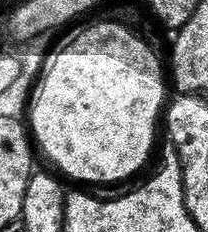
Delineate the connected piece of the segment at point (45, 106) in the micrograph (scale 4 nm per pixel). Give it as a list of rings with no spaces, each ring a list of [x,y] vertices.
[[[114,20],[106,21],[107,22],[95,22],[92,24],[92,26],[87,26],[84,28],[84,30],[77,31],[76,34],[64,44],[64,46],[57,47],[56,50],[44,60],[43,75],[40,76],[39,83],[36,84],[35,91],[33,91],[31,94],[31,122],[29,121],[29,130],[33,135],[34,141],[37,143],[37,146],[37,141],[39,141],[40,148],[43,149],[53,161],[55,161],[56,168],[54,167],[54,169],[56,171],[64,170],[64,172],[67,173],[69,177],[76,178],[76,180],[79,182],[119,182],[122,180],[122,178],[127,178],[130,176],[130,174],[137,173],[138,170],[146,164],[147,157],[149,157],[151,154],[151,145],[153,145],[155,142],[155,121],[157,121],[158,118],[160,121],[161,111],[165,106],[165,97],[163,98],[163,74],[165,78],[165,66],[164,63],[163,66],[161,63],[159,63],[158,56],[155,55],[153,51],[151,51],[152,43],[148,41],[148,39],[140,38],[139,35],[135,33],[135,31],[130,30],[128,26],[124,26],[122,22],[116,22]]]

